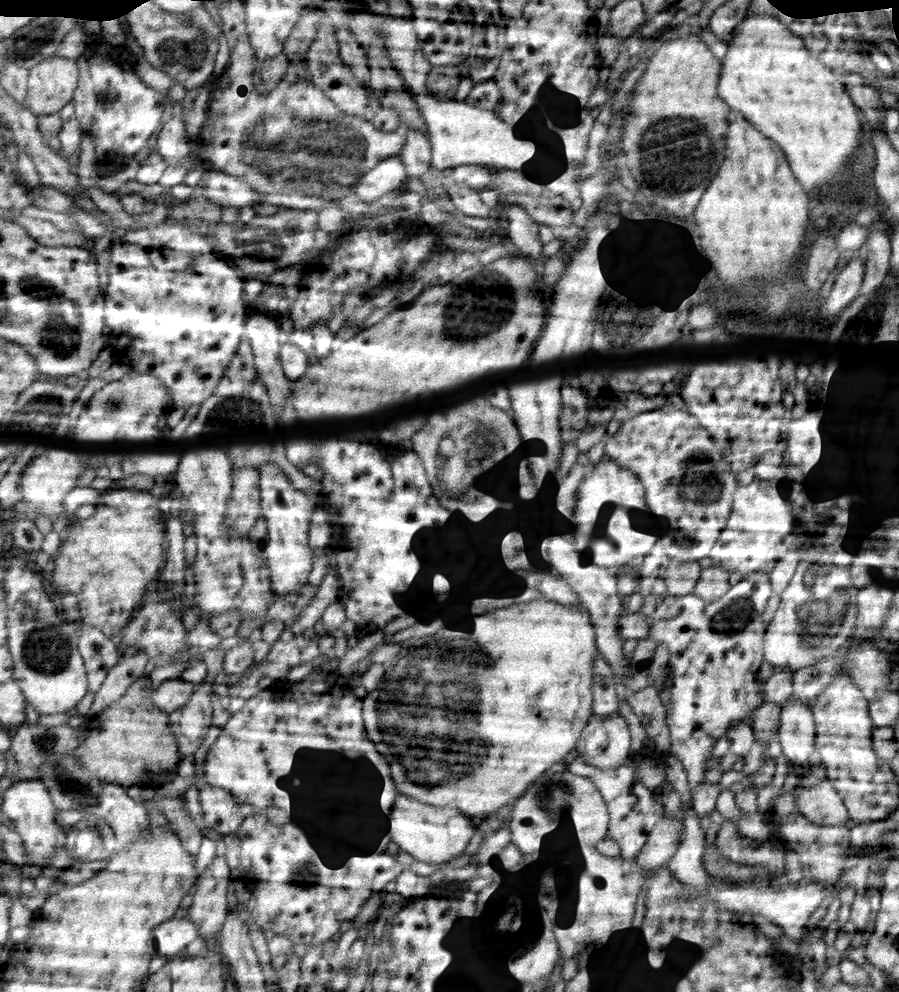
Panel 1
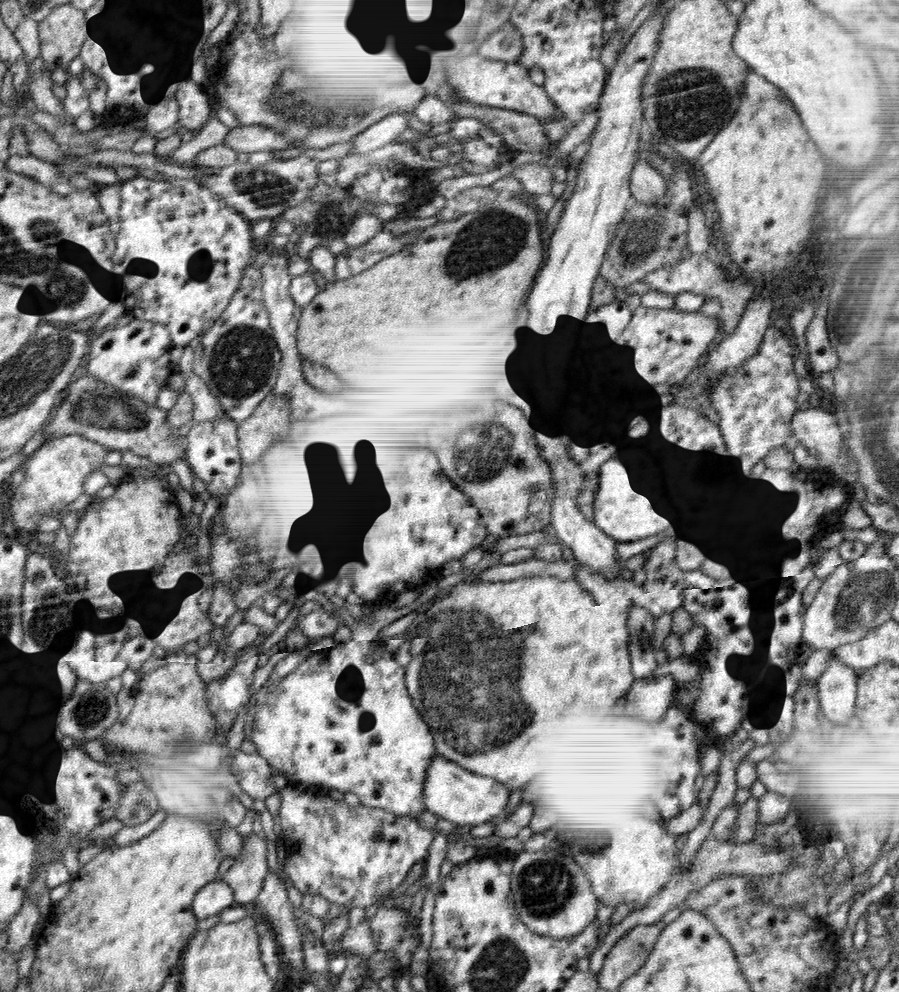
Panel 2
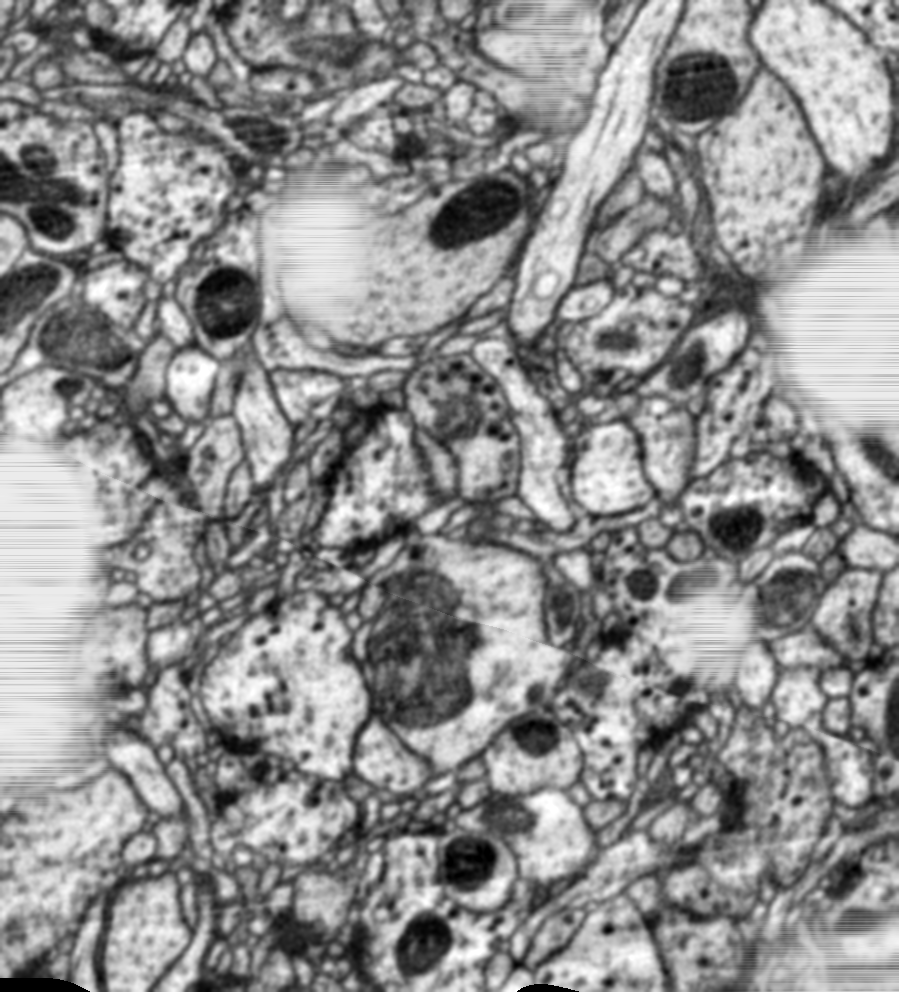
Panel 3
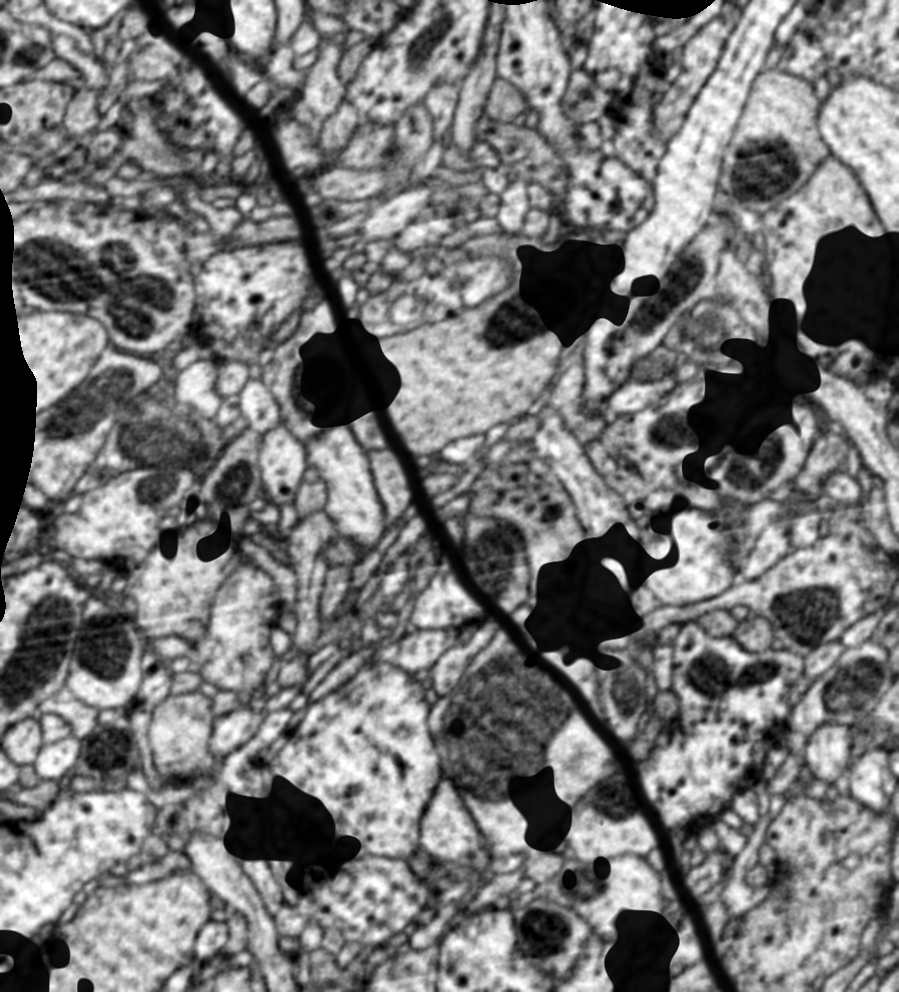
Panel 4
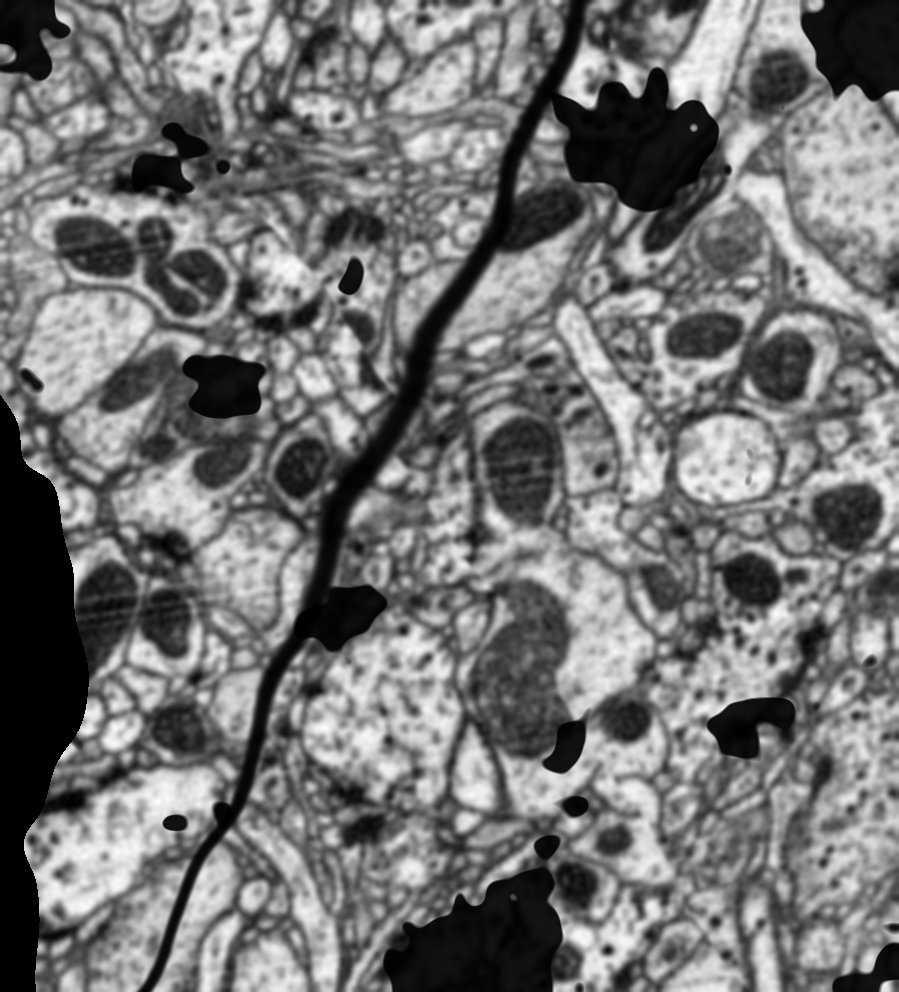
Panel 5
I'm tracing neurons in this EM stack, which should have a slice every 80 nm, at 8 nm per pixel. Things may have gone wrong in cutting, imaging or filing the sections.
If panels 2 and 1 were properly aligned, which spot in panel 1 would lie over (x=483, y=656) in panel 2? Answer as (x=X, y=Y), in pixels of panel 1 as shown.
(x=440, y=689)

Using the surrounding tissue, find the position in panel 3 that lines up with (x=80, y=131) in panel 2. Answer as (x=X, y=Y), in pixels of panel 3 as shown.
(x=84, y=62)

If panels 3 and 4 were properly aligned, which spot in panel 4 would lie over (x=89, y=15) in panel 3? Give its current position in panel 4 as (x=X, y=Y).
(x=173, y=106)

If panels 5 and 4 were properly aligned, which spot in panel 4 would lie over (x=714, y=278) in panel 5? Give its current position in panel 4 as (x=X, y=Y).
(x=694, y=373)

